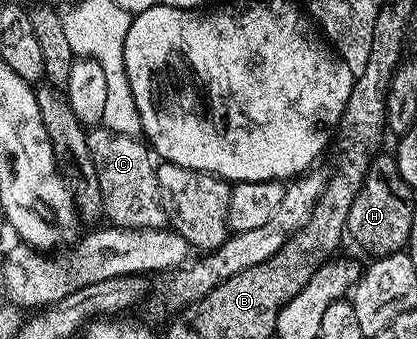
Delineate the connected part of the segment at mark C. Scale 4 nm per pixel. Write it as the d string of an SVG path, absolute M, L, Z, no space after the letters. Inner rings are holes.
M101 125L87 130L86 140L96 165L105 218L116 227L165 228L168 220L158 197L158 168L149 146L141 138L112 133Z

